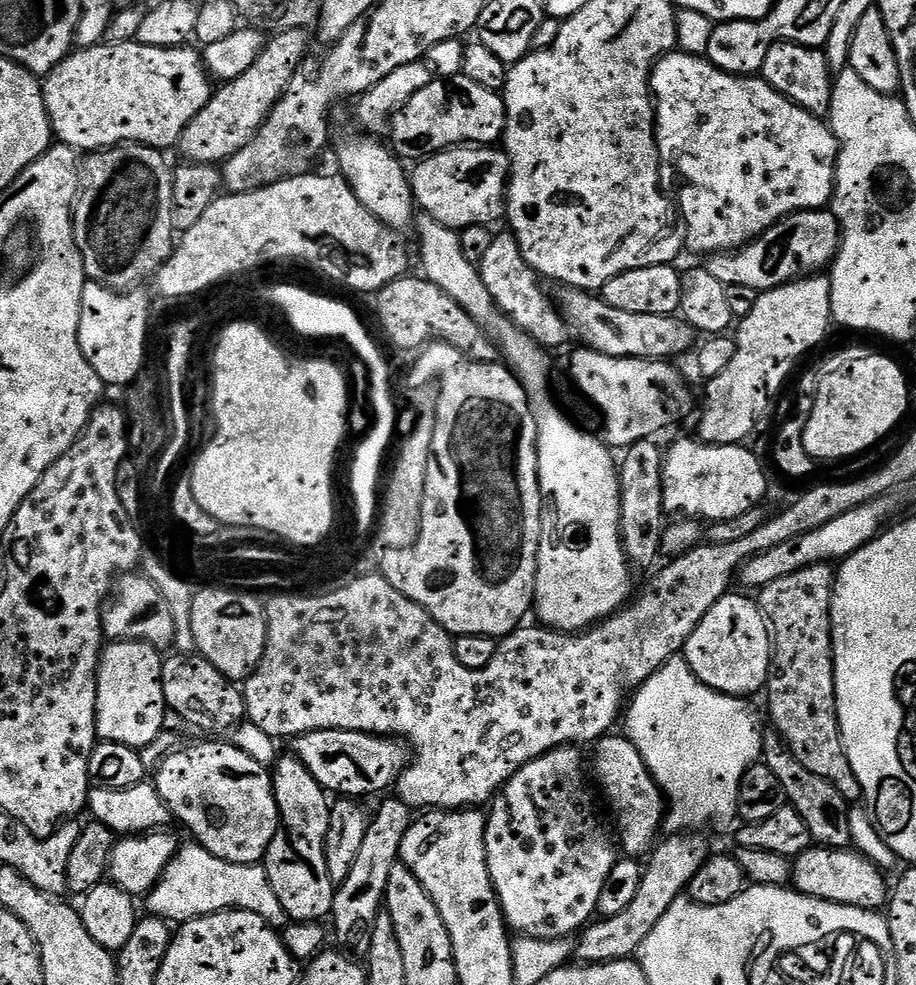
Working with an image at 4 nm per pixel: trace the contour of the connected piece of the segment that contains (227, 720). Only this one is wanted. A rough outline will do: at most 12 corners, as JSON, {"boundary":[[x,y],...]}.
{"boundary":[[199,654],[164,660],[167,711],[227,733],[243,691]]}

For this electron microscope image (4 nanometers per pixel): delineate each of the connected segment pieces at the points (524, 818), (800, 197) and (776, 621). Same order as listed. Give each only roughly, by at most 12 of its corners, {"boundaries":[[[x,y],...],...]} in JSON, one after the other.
{"boundaries":[[[563,744],[487,809],[490,878],[513,933],[597,915],[618,852]],[[652,70],[660,187],[707,258],[829,207],[840,144],[759,75]],[[833,565],[759,589],[771,727],[862,796],[836,713]]]}

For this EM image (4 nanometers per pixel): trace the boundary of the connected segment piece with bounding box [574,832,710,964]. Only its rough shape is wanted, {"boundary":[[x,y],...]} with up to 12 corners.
{"boundary":[[698,832],[665,835],[622,914],[589,923],[581,964],[633,959],[685,895],[710,849]]}

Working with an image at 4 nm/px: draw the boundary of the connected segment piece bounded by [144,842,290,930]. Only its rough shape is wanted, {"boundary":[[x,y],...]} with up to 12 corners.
{"boundary":[[192,842],[144,898],[172,924],[238,909],[290,921],[263,865]]}

